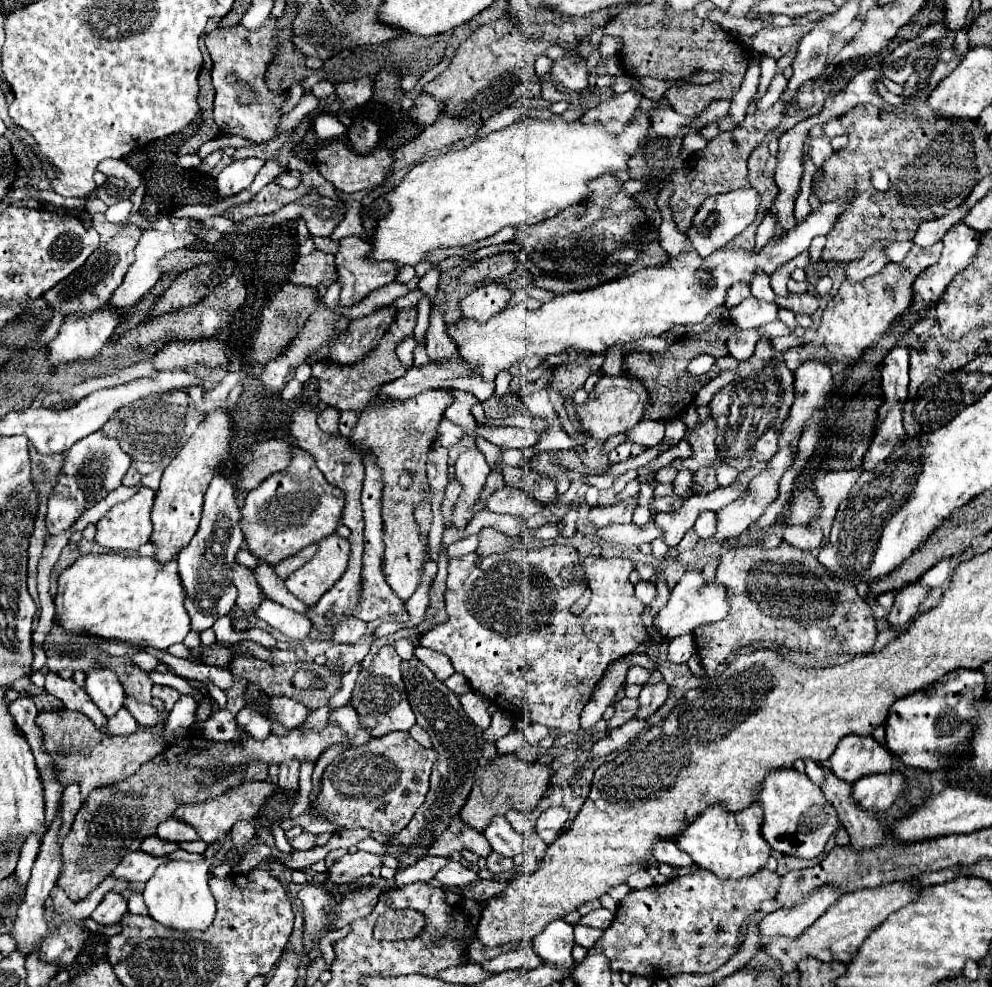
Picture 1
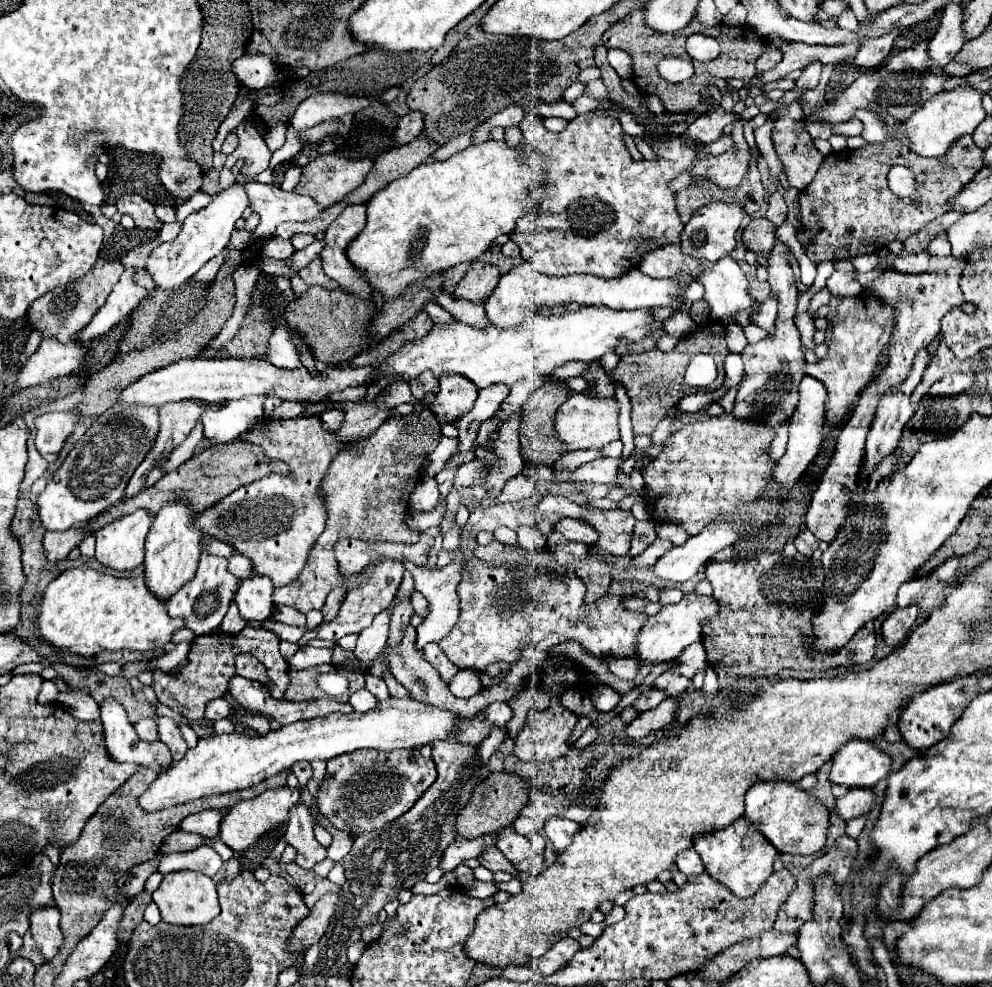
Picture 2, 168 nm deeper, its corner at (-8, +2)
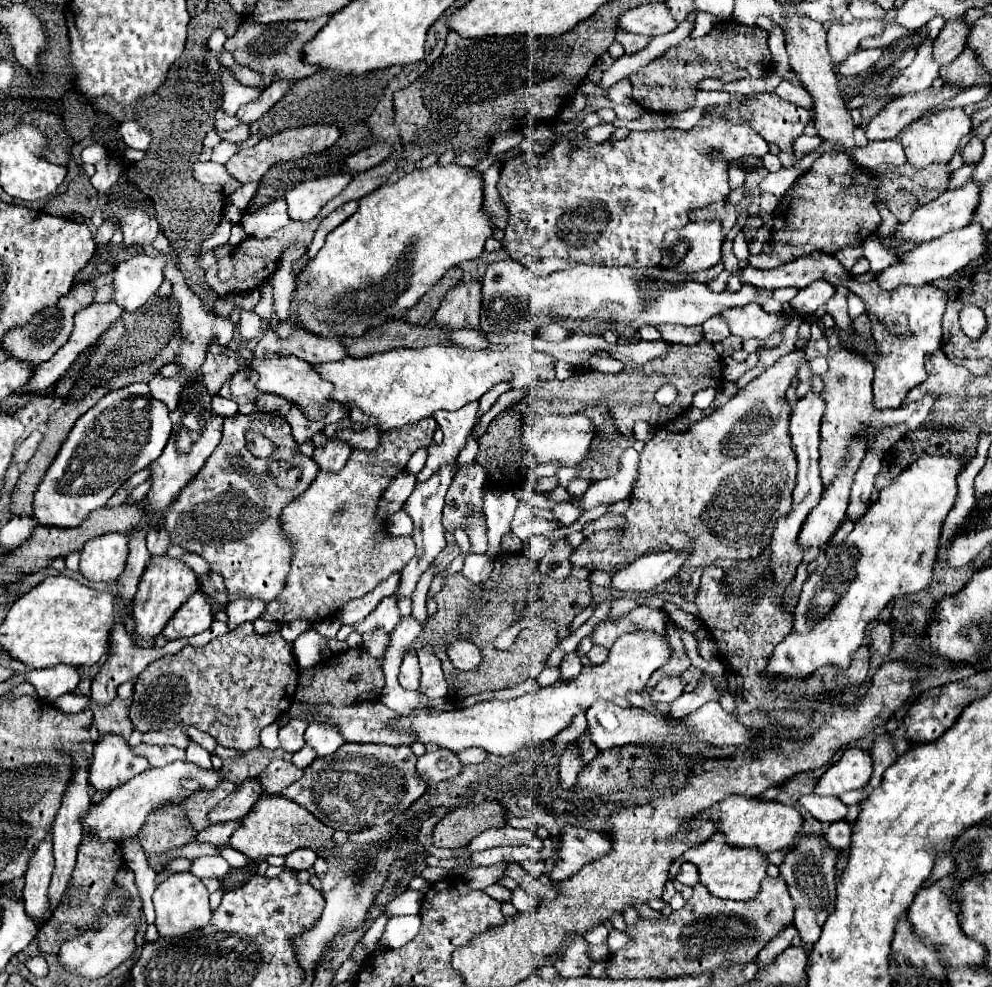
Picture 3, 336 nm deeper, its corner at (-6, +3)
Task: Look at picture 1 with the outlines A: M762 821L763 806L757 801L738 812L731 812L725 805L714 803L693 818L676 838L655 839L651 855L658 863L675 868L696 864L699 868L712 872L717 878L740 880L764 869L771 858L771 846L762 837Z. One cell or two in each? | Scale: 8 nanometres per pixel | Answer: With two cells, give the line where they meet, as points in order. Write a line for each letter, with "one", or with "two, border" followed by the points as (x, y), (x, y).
A: two, border (674, 839), (673, 842), (694, 863)

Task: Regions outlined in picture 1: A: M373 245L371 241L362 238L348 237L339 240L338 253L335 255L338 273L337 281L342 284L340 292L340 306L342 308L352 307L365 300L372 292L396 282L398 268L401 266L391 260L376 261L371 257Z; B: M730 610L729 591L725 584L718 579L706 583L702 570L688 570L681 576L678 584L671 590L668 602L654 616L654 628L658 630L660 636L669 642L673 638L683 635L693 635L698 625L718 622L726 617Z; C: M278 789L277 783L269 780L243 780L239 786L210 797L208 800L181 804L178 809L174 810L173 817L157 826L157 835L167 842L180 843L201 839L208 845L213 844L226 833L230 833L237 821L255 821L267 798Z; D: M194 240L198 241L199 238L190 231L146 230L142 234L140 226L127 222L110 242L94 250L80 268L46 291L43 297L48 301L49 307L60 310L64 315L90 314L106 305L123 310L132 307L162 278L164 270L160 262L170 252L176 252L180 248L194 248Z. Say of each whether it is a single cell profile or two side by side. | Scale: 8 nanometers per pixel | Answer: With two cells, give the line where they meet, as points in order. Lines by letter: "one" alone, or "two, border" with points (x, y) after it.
A: one
B: one
C: two, border (173, 817), (187, 823), (199, 838)
D: two, border (142, 234), (134, 247), (134, 260), (127, 269), (121, 284), (109, 298), (109, 304)

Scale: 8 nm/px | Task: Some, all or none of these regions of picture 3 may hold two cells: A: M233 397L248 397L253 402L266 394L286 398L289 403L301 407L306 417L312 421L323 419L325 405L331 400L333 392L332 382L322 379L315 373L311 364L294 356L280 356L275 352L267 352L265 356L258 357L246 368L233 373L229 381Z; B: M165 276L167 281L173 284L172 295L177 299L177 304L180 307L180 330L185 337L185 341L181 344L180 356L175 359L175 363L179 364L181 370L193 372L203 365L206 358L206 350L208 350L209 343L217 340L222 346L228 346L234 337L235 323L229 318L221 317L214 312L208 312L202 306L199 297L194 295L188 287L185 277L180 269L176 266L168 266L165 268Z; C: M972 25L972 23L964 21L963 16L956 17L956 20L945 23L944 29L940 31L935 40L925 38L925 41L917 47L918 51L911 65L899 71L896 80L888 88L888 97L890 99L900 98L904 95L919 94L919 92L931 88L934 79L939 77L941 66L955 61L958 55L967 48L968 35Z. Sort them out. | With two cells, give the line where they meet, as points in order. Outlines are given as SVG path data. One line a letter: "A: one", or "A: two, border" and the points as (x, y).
A: two, border (250, 368), (258, 375), (255, 384), (267, 393)
B: one
C: two, border (934, 40), (932, 44), (932, 57), (941, 65)

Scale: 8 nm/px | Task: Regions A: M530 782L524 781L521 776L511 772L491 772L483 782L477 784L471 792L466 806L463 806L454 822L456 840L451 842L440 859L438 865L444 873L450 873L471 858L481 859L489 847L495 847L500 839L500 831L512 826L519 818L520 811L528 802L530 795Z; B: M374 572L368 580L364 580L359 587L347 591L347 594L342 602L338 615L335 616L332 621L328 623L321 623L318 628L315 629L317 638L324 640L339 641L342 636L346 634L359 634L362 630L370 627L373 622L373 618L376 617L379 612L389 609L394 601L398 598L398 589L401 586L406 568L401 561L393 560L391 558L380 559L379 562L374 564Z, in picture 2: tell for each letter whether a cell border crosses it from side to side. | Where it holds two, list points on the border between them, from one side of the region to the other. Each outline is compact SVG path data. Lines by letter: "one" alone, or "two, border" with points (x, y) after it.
A: two, border (499, 833), (490, 832), (470, 838), (457, 837)
B: one

